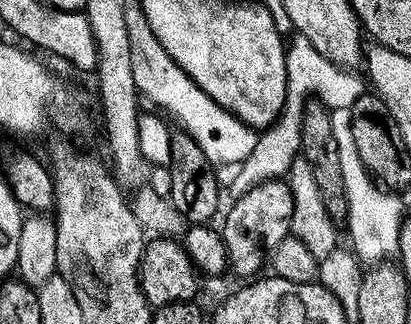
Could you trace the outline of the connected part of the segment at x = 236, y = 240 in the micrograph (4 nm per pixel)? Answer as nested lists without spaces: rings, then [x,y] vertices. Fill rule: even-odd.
[[[268,180],[251,187],[245,194],[235,198],[231,203],[233,205],[229,207],[228,214],[224,217],[224,229],[222,228],[226,261],[230,266],[231,272],[233,269],[238,276],[244,277],[240,279],[252,279],[261,272],[259,269],[263,265],[265,268],[272,249],[278,247],[278,243],[282,243],[284,237],[289,236],[292,228],[292,192],[290,191],[287,180]]]

